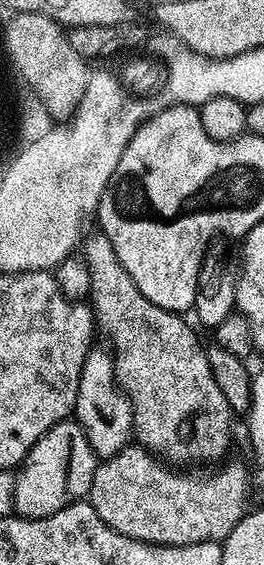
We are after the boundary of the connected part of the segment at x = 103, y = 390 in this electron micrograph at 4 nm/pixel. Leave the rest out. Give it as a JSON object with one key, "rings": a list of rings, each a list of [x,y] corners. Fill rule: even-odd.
{"rings":[[[98,347],[87,355],[78,380],[74,419],[82,426],[89,446],[99,460],[118,454],[129,444],[133,434],[132,409],[128,398],[120,391],[114,373],[113,356]]]}

